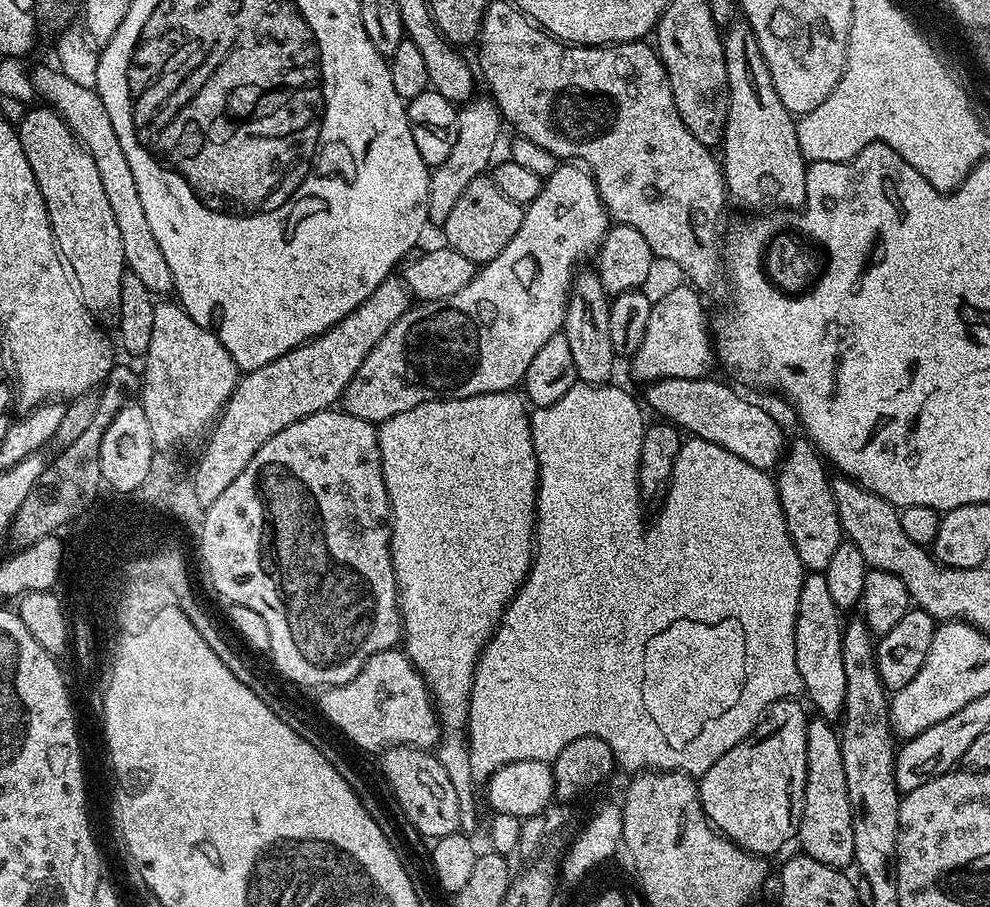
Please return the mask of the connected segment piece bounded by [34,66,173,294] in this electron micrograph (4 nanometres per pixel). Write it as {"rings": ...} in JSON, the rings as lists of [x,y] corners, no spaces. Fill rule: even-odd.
{"rings":[[[53,66],[34,72],[34,92],[37,97],[44,99],[41,101],[45,105],[52,107],[68,123],[73,134],[84,143],[84,149],[90,154],[90,158],[94,158],[102,190],[106,190],[114,222],[118,222],[118,234],[122,234],[122,254],[127,271],[133,272],[146,285],[146,290],[154,294],[171,293],[173,287],[170,265],[150,230],[150,221],[146,218],[146,210],[142,210],[142,197],[138,194],[138,185],[134,183],[130,162],[126,162],[126,153],[122,150],[122,142],[118,142],[114,122],[110,122],[110,114],[106,114],[106,106],[102,106],[102,98],[96,93],[95,87],[79,85],[62,75],[59,67]],[[56,79],[60,81],[61,96],[56,93]]]}

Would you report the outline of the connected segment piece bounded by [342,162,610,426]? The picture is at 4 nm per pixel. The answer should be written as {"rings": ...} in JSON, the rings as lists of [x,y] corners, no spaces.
{"rings":[[[576,162],[557,163],[554,171],[543,181],[537,197],[524,208],[522,226],[518,230],[518,234],[514,234],[514,238],[510,238],[510,243],[506,245],[506,250],[502,250],[502,254],[498,254],[498,258],[494,258],[488,264],[477,267],[476,277],[470,282],[466,282],[466,286],[462,286],[462,290],[458,290],[458,294],[450,294],[450,298],[442,298],[441,300],[425,300],[417,303],[415,306],[409,307],[408,311],[402,314],[386,330],[386,334],[382,335],[382,338],[378,340],[374,348],[370,350],[365,361],[362,362],[361,368],[353,374],[352,379],[346,386],[342,397],[343,411],[348,412],[354,418],[362,418],[366,422],[379,426],[385,420],[392,418],[394,414],[402,414],[402,410],[414,410],[414,406],[418,406],[422,402],[430,402],[431,400],[465,400],[478,394],[513,391],[523,381],[526,369],[530,367],[534,354],[538,354],[538,350],[542,350],[542,345],[549,338],[554,338],[554,334],[562,331],[566,306],[568,305],[568,292],[572,289],[572,277],[574,269],[577,267],[577,265],[575,266],[576,260],[584,260],[587,256],[589,258],[595,257],[600,243],[604,240],[604,235],[608,233],[609,227],[610,217],[608,211],[604,209],[604,203],[600,200],[600,195],[596,189],[596,181],[593,180],[591,172],[585,170]]]}

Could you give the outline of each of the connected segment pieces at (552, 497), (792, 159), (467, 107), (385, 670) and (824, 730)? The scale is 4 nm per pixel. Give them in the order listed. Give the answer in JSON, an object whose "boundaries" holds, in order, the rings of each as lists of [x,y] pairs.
{"boundaries":[[[[577,382],[574,386],[570,386],[570,390],[566,390],[566,394],[562,394],[562,398],[558,398],[558,402],[554,402],[548,408],[533,407],[531,409],[532,441],[534,442],[534,454],[538,462],[538,474],[540,475],[540,487],[536,494],[535,548],[532,568],[528,572],[528,577],[520,585],[520,589],[516,592],[516,597],[512,599],[508,604],[508,608],[502,614],[499,626],[492,633],[491,638],[488,640],[488,645],[480,653],[480,661],[476,664],[474,686],[472,687],[470,706],[468,707],[468,749],[470,750],[470,774],[472,775],[472,781],[478,786],[483,785],[497,770],[510,762],[522,762],[523,760],[547,760],[552,762],[559,754],[560,748],[569,745],[576,738],[583,738],[587,735],[597,735],[598,738],[604,739],[609,744],[610,750],[613,751],[615,763],[620,768],[624,767],[628,774],[639,774],[645,770],[671,770],[673,772],[687,772],[689,776],[699,778],[703,776],[706,770],[710,770],[710,766],[714,766],[714,762],[718,762],[718,758],[722,758],[722,754],[726,754],[726,750],[738,746],[738,742],[745,740],[756,729],[757,720],[764,715],[764,711],[771,704],[779,700],[791,700],[803,693],[804,683],[802,682],[802,674],[798,674],[798,658],[794,658],[794,626],[796,625],[796,615],[798,614],[798,594],[802,594],[802,582],[804,581],[806,570],[794,550],[794,542],[788,533],[786,518],[782,514],[782,506],[778,498],[775,479],[765,469],[758,466],[750,466],[750,462],[742,462],[742,458],[738,458],[738,454],[730,454],[730,450],[726,450],[722,446],[714,446],[714,442],[706,442],[705,440],[697,440],[695,438],[685,439],[680,445],[680,453],[674,462],[672,480],[668,484],[668,496],[658,508],[660,517],[653,524],[651,521],[643,531],[644,536],[642,540],[646,543],[647,548],[644,560],[645,567],[618,568],[618,564],[612,564],[612,560],[610,560],[610,534],[612,534],[612,528],[614,530],[618,528],[618,486],[628,486],[624,482],[624,476],[636,476],[638,462],[640,461],[640,451],[642,450],[642,438],[644,437],[644,429],[646,427],[646,419],[644,420],[643,414],[640,413],[641,405],[638,403],[638,400],[638,405],[636,405],[635,398],[626,389],[615,388],[614,385],[615,383],[612,382],[606,384]]],[[[738,16],[724,30],[724,61],[728,80],[728,112],[726,130],[722,141],[722,171],[727,193],[742,205],[752,210],[793,210],[802,205],[808,194],[807,161],[798,146],[795,117],[783,106],[782,100],[774,89],[769,68],[762,58],[756,35],[748,20]]],[[[477,95],[467,101],[458,111],[458,139],[450,149],[446,162],[431,169],[428,178],[428,224],[442,226],[446,218],[450,218],[450,210],[454,210],[462,190],[470,186],[474,178],[485,175],[493,163],[492,151],[496,148],[496,139],[502,129],[502,117],[496,101],[487,95]]],[[[387,648],[374,654],[353,680],[319,693],[320,712],[345,736],[368,752],[409,744],[432,750],[440,743],[440,717],[432,693],[403,650]]],[[[823,718],[809,719],[806,730],[806,790],[804,791],[804,801],[802,802],[802,814],[800,815],[800,830],[798,833],[798,844],[801,844],[803,855],[814,858],[831,868],[847,869],[854,861],[854,822],[850,814],[850,794],[846,790],[846,770],[842,770],[842,750],[840,749],[840,738],[837,729],[829,721]]]]}

